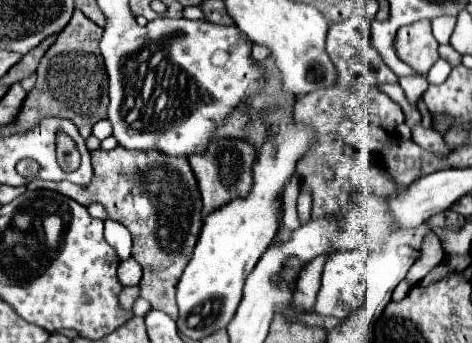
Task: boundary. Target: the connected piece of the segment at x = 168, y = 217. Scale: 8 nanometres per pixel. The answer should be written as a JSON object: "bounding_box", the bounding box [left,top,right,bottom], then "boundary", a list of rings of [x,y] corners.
{"bounding_box":[27,147,203,321],"boundary":[[[123,147],[93,151],[91,159],[93,179],[89,185],[31,179],[27,189],[51,189],[75,199],[83,207],[101,203],[107,215],[125,225],[133,237],[131,257],[143,267],[143,279],[139,283],[141,297],[177,321],[179,311],[175,303],[175,287],[193,255],[203,225],[201,195],[189,161],[185,157],[163,157],[163,153]]]}

